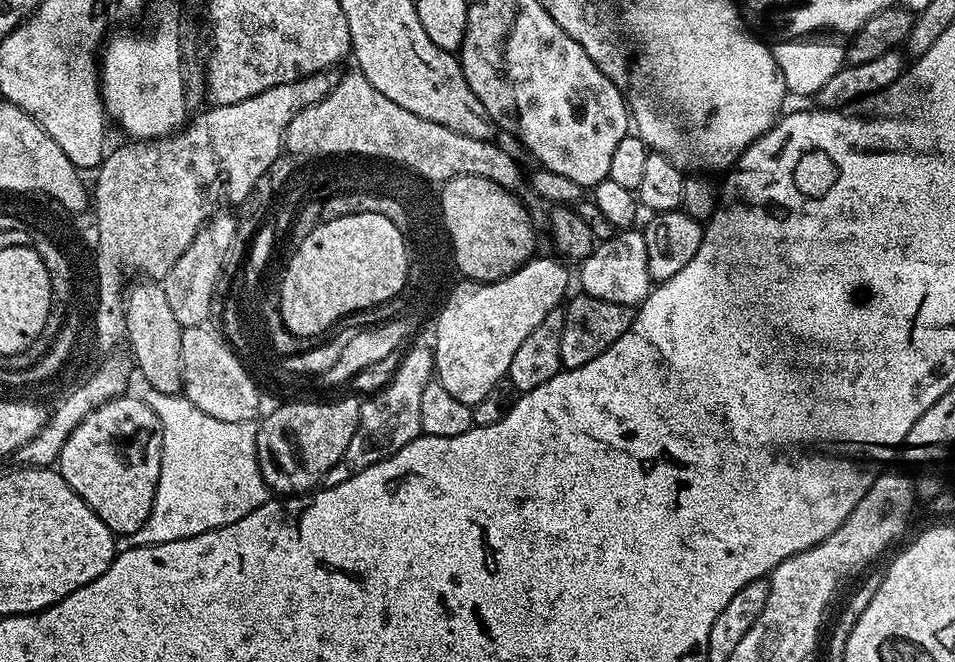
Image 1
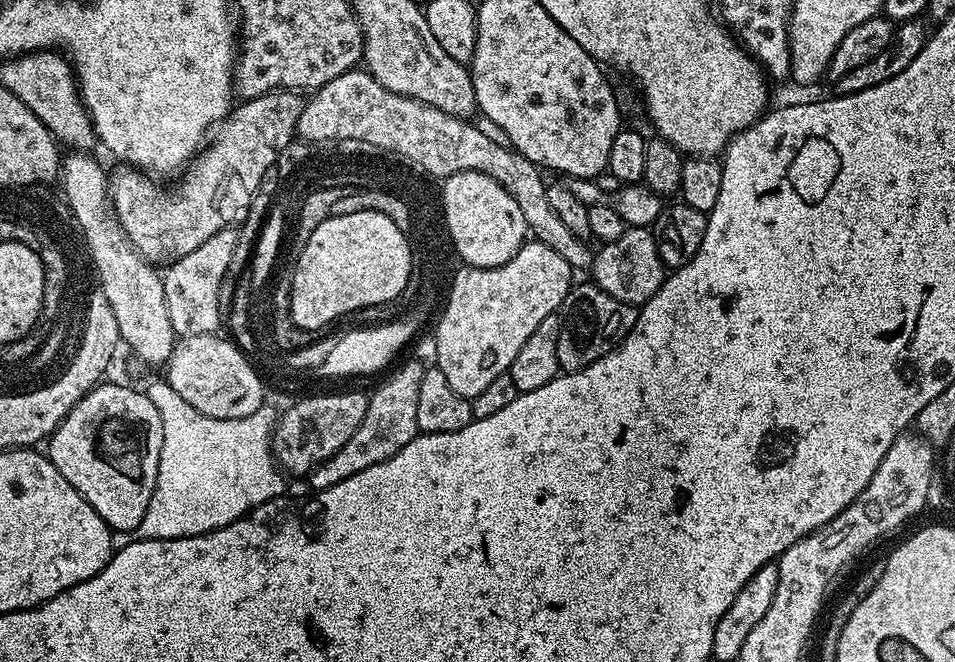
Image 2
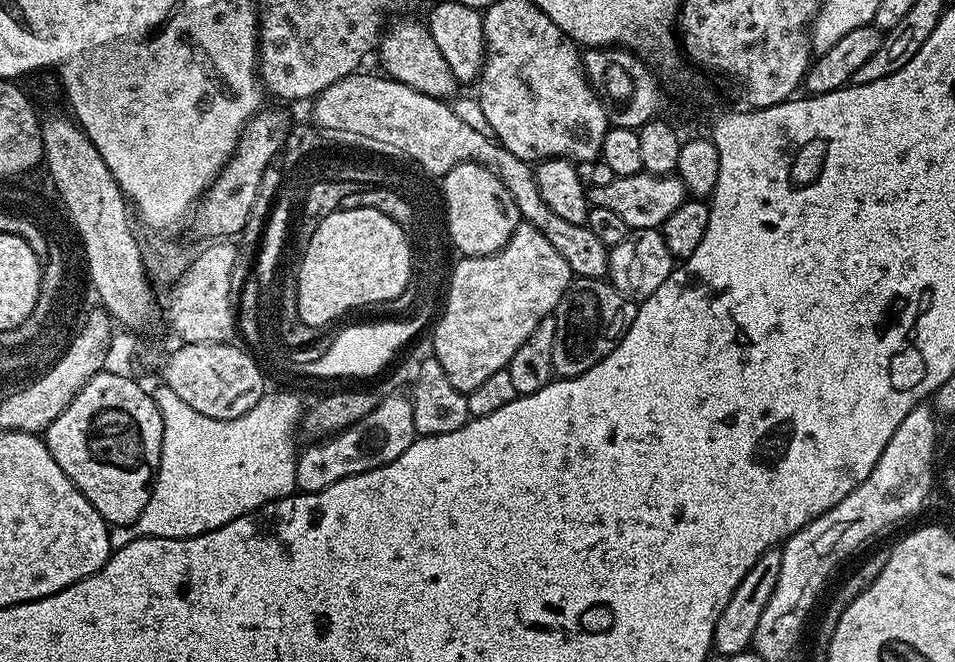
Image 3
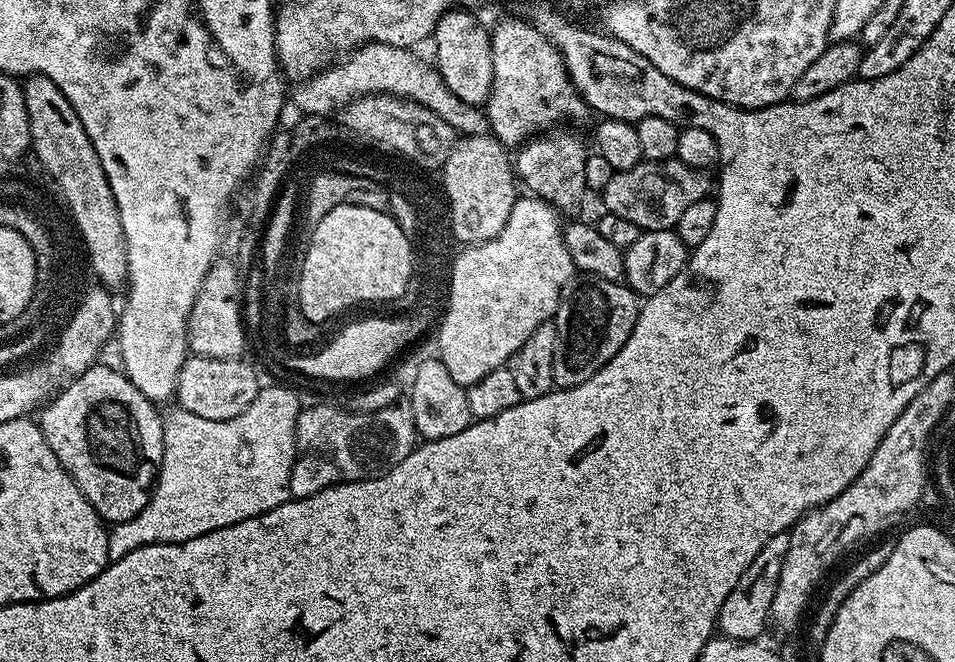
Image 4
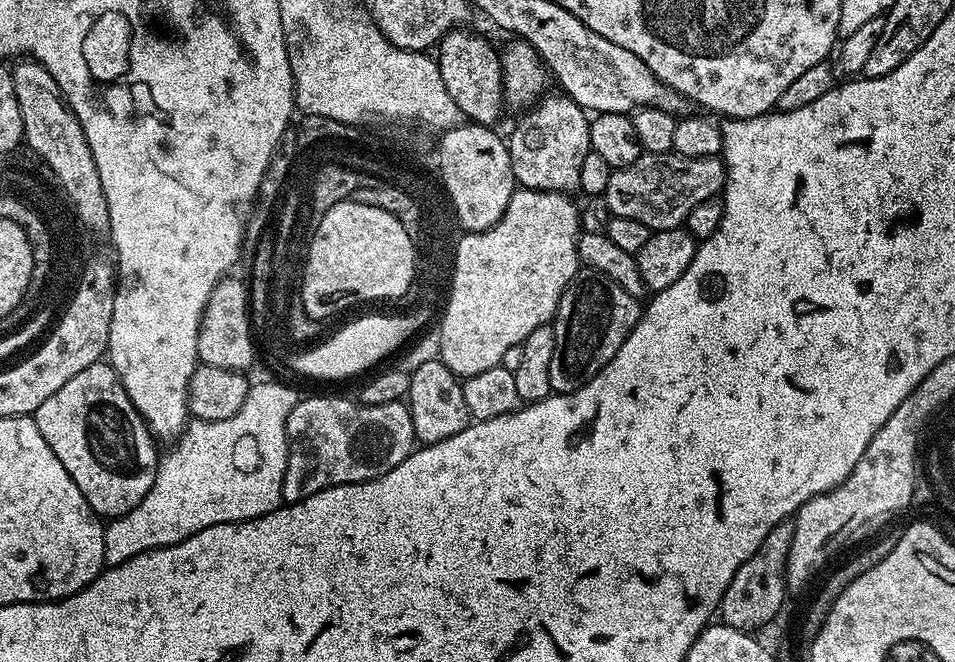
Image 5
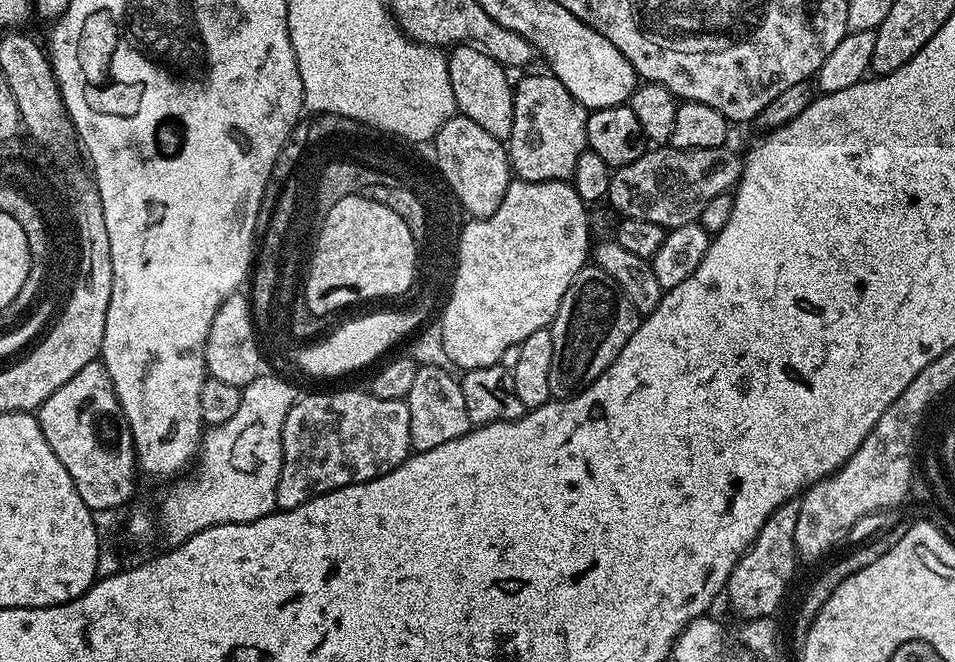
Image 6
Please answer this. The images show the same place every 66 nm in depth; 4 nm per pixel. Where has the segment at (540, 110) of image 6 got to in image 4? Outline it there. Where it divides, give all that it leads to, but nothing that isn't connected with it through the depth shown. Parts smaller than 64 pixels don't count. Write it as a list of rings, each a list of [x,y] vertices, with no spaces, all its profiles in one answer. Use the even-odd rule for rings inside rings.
[[[560,132],[545,135],[543,138],[533,138],[519,145],[514,156],[514,172],[519,183],[524,184],[529,193],[545,200],[550,207],[561,214],[576,212],[584,204],[584,196],[589,195],[586,186],[586,158],[589,149],[572,132]]]

